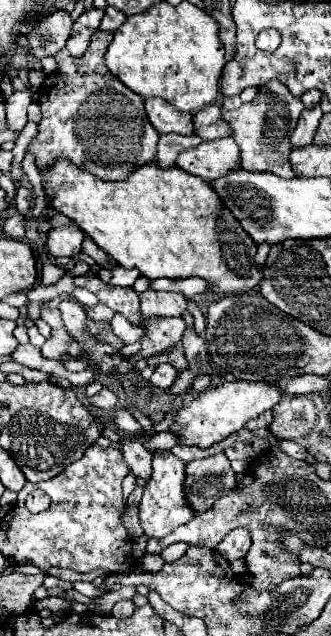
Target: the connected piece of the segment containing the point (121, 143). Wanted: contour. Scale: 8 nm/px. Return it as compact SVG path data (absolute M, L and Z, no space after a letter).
M97 30L89 42L87 52L81 58L73 58L65 48L57 52L55 62L57 70L49 74L39 92L37 92L37 102L41 106L41 122L39 122L39 132L29 144L29 152L35 154L37 158L37 168L47 170L55 158L67 156L71 162L103 180L123 180L127 178L137 166L143 166L147 162L155 162L155 152L157 152L157 140L159 132L149 124L145 108L143 108L143 98L137 96L133 90L125 88L105 66L105 50L113 40L113 32L101 32Z

